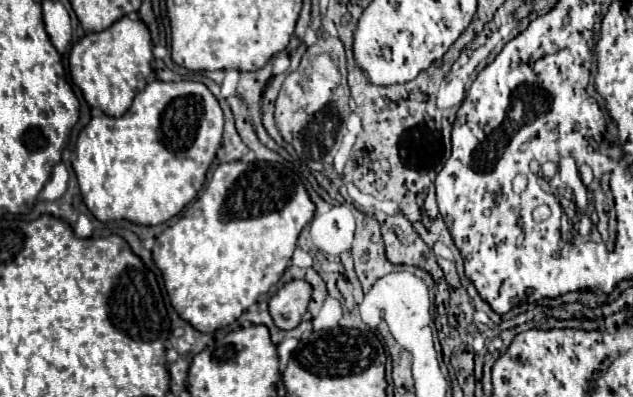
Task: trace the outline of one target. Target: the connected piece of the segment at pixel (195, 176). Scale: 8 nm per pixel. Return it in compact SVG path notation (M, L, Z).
M155 80L139 92L127 114L121 118L97 116L79 134L73 170L79 180L83 202L101 220L129 220L141 226L157 226L177 216L195 196L205 180L207 168L221 146L223 112L215 96L201 82L161 82Z

